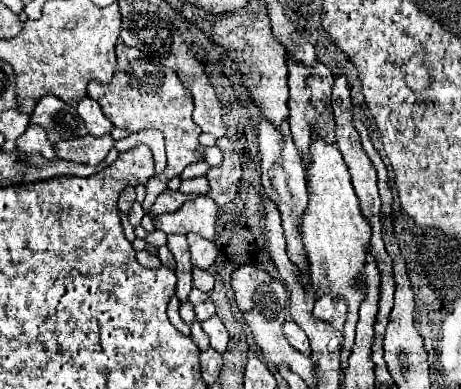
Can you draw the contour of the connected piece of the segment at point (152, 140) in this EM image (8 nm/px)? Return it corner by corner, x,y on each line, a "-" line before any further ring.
142,129
142,131
130,133
128,137
124,137
120,141
114,141
114,147
122,153
126,149
132,149
138,143
144,143
144,145
148,145
152,149
154,163
156,163
156,173
162,173
164,167
166,167
166,151
164,151
164,137
162,137
162,133
156,131
156,129

